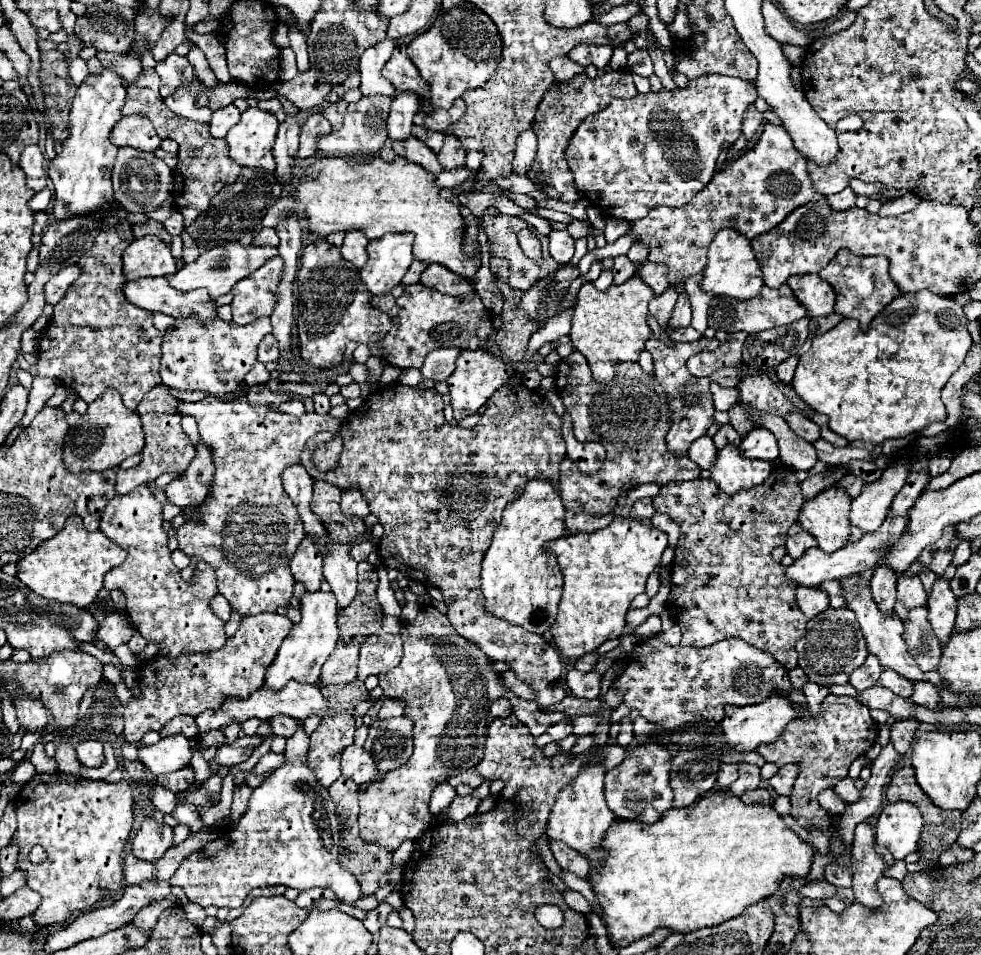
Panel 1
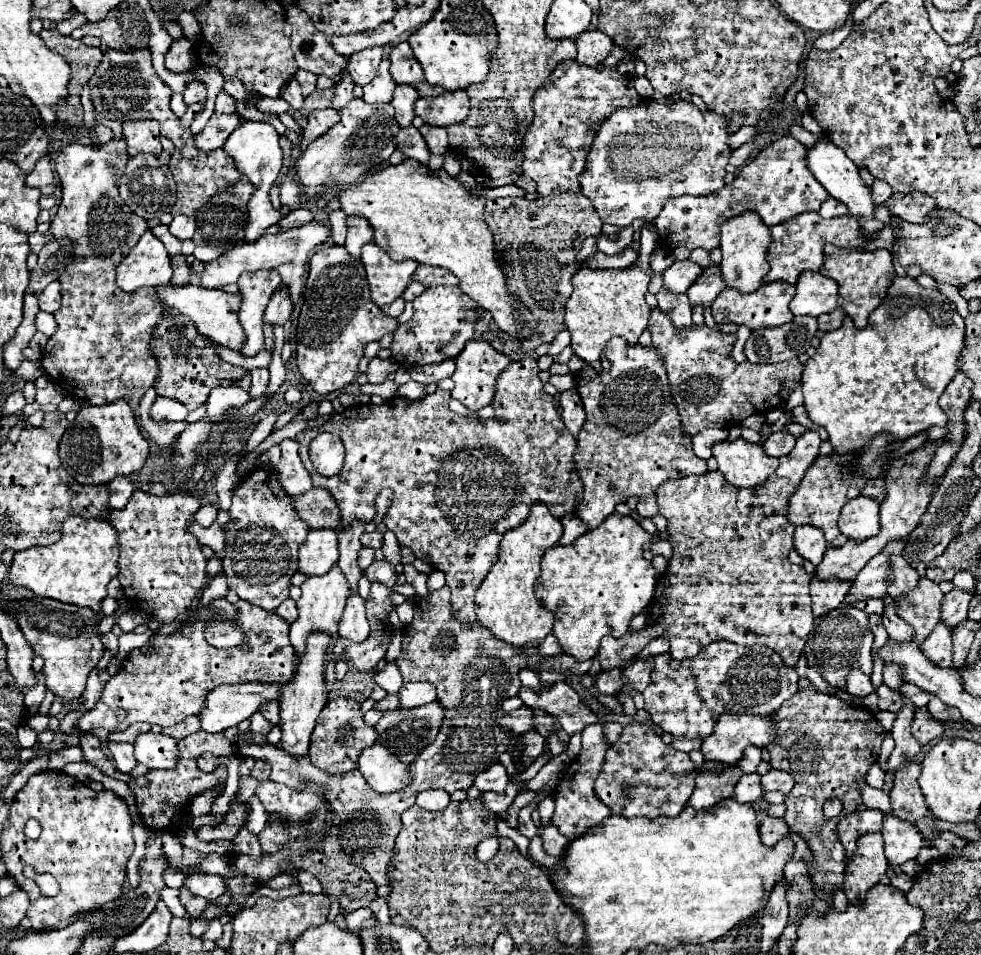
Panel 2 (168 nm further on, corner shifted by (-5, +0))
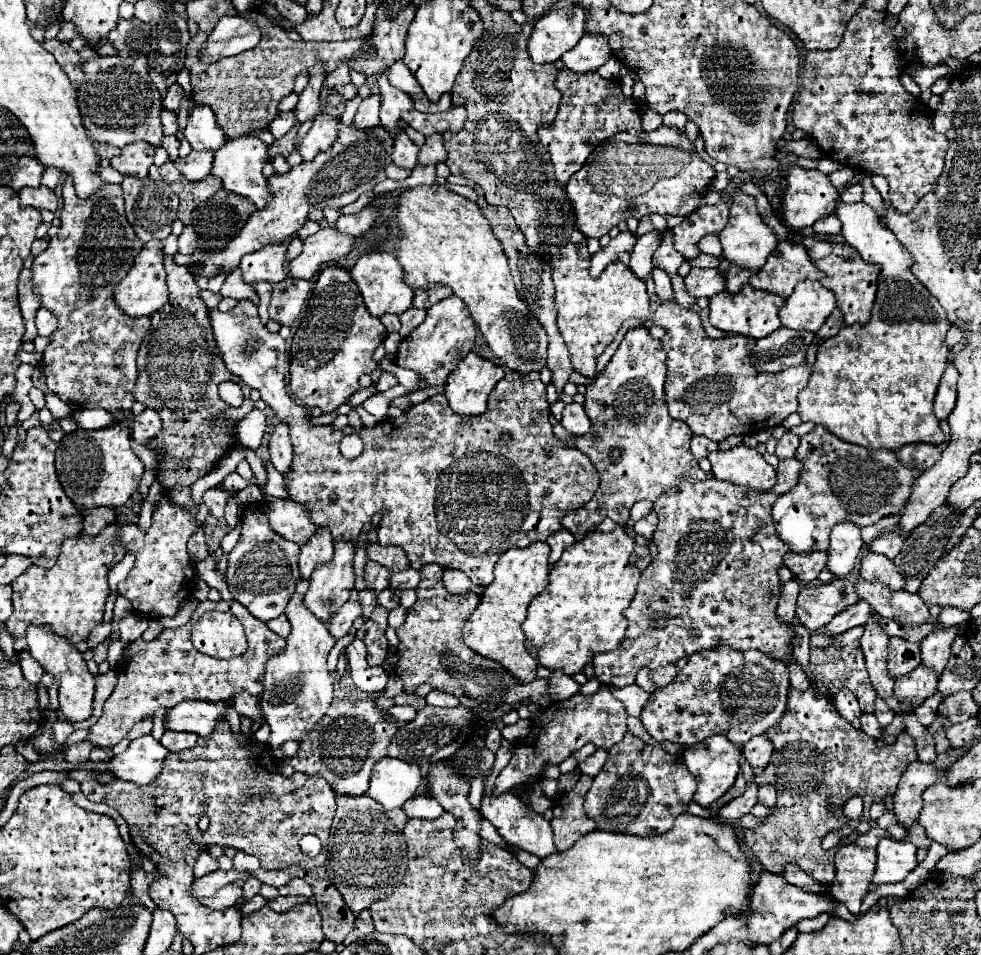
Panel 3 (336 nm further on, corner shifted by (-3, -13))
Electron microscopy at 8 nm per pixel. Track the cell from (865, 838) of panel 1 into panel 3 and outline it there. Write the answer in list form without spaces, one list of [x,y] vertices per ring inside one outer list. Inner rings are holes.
[[[855,843],[841,845],[835,853],[837,875],[829,887],[835,901],[845,903],[853,915],[859,915],[863,897],[869,893],[875,873],[875,849],[857,847]]]

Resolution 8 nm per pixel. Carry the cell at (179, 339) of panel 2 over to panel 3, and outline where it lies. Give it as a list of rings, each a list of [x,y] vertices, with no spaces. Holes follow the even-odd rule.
[[[165,257],[165,271],[167,271],[167,287],[169,287],[169,301],[157,309],[151,315],[151,329],[149,335],[145,335],[139,355],[137,355],[137,371],[139,371],[139,379],[133,387],[133,397],[135,401],[141,401],[145,407],[153,409],[159,413],[161,417],[161,435],[157,435],[157,439],[149,441],[149,449],[157,449],[161,453],[161,465],[157,469],[157,481],[163,487],[165,497],[169,497],[173,503],[181,505],[181,507],[193,507],[193,499],[191,499],[191,485],[207,475],[231,449],[235,449],[233,443],[237,443],[237,431],[233,431],[237,427],[237,423],[253,409],[253,401],[249,397],[249,389],[245,389],[245,401],[239,409],[233,409],[229,405],[225,405],[219,395],[217,395],[217,387],[223,381],[239,381],[223,363],[221,359],[221,351],[215,343],[213,331],[211,331],[211,323],[209,323],[209,309],[203,303],[203,299],[199,297],[199,287],[195,283],[195,277],[189,273],[187,267],[183,265],[175,265],[173,257]],[[217,417],[225,419],[225,425],[217,425]]]

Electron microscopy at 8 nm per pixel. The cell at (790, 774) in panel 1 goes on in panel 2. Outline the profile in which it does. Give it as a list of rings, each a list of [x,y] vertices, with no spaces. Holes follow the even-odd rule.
[[[771,770],[769,774],[765,774],[761,778],[761,786],[771,792],[771,790],[779,790],[783,794],[787,794],[791,788],[793,788],[793,778],[791,774],[787,772],[781,772],[781,770]]]

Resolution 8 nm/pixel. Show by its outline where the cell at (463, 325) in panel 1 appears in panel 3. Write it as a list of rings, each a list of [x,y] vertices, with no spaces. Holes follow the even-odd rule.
[[[451,295],[429,307],[427,319],[409,337],[401,341],[397,349],[397,365],[415,371],[417,377],[427,385],[443,385],[455,365],[471,351],[475,335],[477,323],[473,321],[467,305],[461,303],[459,297]]]

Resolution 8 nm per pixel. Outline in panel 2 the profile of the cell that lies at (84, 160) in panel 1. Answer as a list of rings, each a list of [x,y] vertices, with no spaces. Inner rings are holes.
[[[111,138],[107,144],[79,144],[71,142],[57,154],[55,170],[61,178],[63,198],[59,210],[51,222],[49,234],[57,238],[57,234],[67,236],[75,242],[75,254],[83,256],[85,260],[73,260],[67,270],[61,274],[61,308],[55,312],[55,320],[59,330],[49,338],[41,366],[45,374],[53,378],[57,386],[61,386],[71,398],[81,400],[83,404],[107,404],[113,400],[123,398],[131,408],[139,408],[139,402],[147,388],[155,386],[159,378],[159,362],[149,350],[149,342],[155,334],[159,318],[163,316],[163,306],[157,300],[154,287],[148,287],[148,294],[141,296],[139,292],[127,294],[119,290],[115,282],[115,268],[117,264],[129,254],[129,250],[137,244],[137,240],[147,232],[147,222],[131,212],[131,208],[119,196],[119,178],[123,176],[125,164],[129,160],[127,142],[125,138]]]

